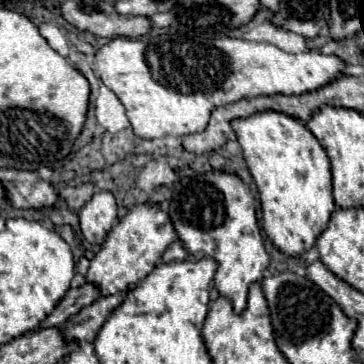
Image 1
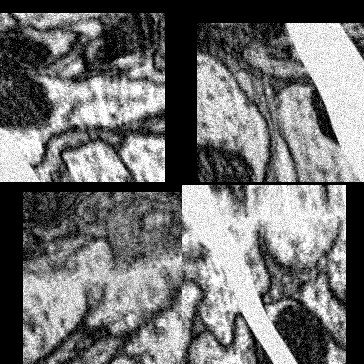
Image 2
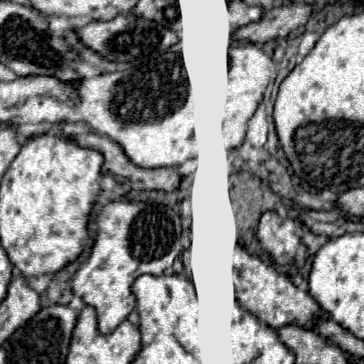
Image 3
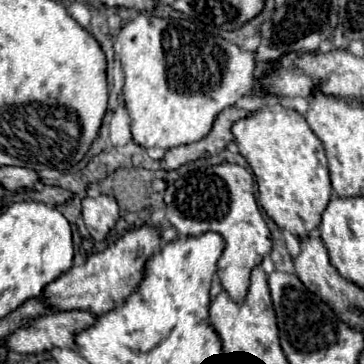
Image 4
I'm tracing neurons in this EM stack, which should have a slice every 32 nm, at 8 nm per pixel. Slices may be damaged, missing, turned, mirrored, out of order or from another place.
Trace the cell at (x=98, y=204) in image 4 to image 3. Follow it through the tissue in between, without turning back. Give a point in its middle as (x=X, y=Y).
(x=278, y=237)

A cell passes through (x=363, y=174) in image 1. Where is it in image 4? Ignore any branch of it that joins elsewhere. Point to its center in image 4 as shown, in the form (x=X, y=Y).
(x=363, y=153)

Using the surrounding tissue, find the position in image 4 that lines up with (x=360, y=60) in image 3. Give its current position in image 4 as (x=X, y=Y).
(x=20, y=38)

